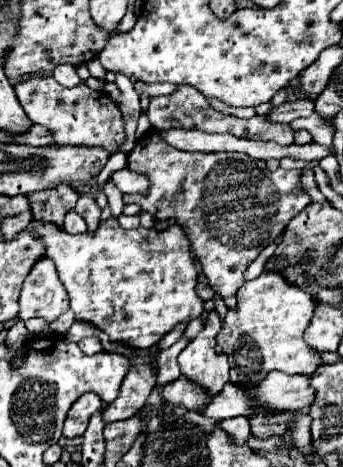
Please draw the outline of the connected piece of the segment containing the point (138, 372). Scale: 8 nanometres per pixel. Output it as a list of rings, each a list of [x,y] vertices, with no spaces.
[[[119,345],[119,353],[131,357],[133,367],[127,373],[127,379],[123,379],[123,383],[121,383],[119,397],[115,401],[107,403],[107,407],[103,409],[105,423],[121,421],[121,419],[135,415],[145,405],[149,393],[155,387],[155,375],[153,375],[153,369],[149,367],[151,357],[143,357],[143,359],[133,357],[131,347],[127,347],[127,345]]]

